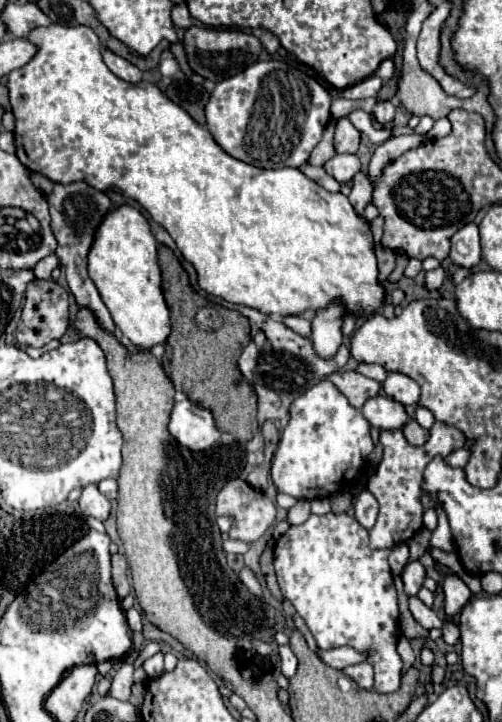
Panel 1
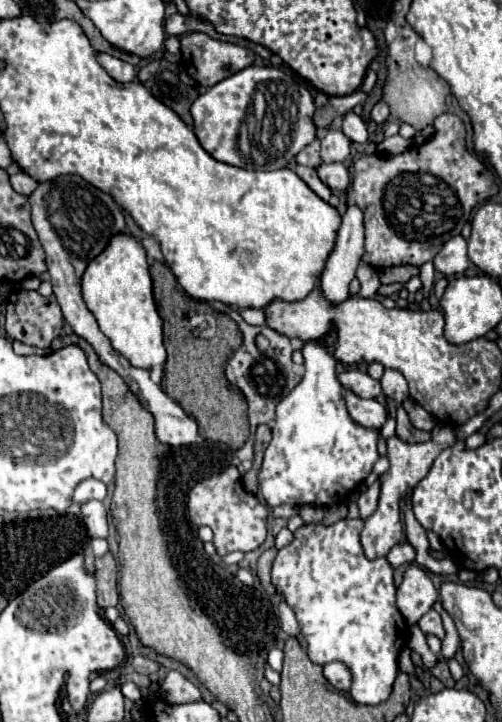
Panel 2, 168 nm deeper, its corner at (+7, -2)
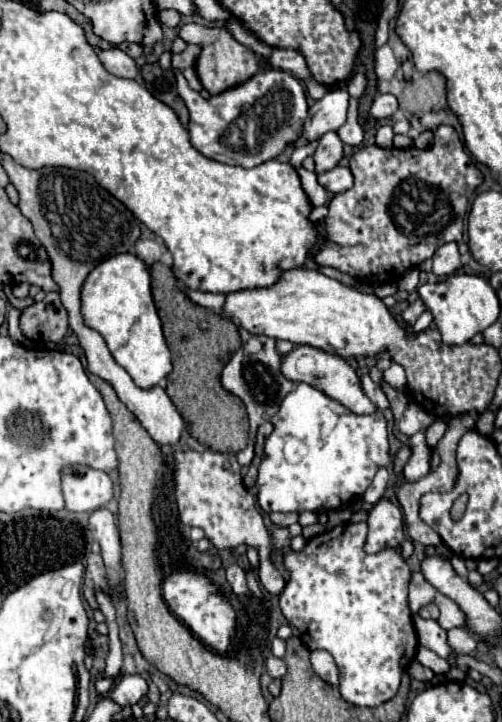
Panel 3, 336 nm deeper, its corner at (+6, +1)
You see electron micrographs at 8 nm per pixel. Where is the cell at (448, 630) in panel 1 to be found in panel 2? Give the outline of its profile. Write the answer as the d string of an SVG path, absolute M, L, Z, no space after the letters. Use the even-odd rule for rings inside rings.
M432 609L432 611L428 611L420 621L418 621L418 625L420 625L420 629L428 635L428 633L432 633L432 635L436 635L438 639L444 639L444 627L442 627L442 619L440 619L440 615Z

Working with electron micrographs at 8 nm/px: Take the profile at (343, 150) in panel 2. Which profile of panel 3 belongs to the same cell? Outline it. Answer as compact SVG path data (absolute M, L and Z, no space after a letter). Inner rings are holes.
M327 132L321 140L319 146L315 150L315 166L317 166L317 174L331 170L339 164L339 160L343 158L343 142L335 132Z

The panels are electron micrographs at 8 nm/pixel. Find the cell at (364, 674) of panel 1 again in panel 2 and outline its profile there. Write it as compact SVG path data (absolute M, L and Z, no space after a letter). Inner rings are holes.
M338 661L336 663L326 663L322 667L324 671L324 677L328 679L328 683L338 689L338 691L348 691L348 685L350 685L350 673L346 669L346 665L340 665Z

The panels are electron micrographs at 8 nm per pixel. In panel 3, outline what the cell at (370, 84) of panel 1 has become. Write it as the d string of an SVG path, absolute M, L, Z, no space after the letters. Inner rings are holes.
M345 88L329 90L321 100L317 100L309 108L303 136L295 142L295 146L305 146L307 142L321 138L325 132L339 130L345 124L347 106L349 106L349 94Z

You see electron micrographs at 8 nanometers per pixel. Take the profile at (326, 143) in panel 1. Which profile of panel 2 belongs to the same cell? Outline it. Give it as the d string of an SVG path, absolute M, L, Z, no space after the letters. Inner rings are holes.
M316 139L316 141L312 141L308 147L304 147L304 149L298 153L296 161L298 161L300 165L306 165L306 167L316 169L316 167L322 163L322 159L320 159L320 141Z

